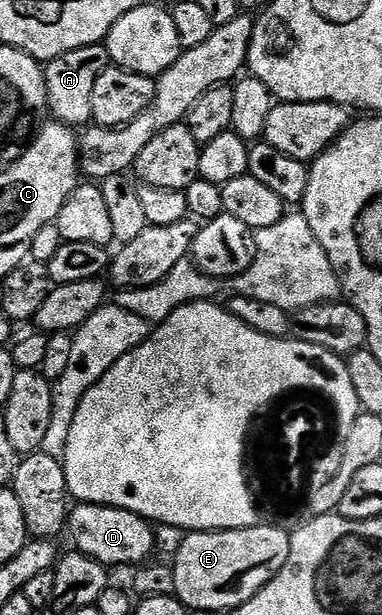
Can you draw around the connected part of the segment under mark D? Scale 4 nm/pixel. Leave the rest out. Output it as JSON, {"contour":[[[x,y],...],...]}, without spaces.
{"contour":[[[77,503],[70,510],[67,524],[67,535],[73,538],[72,546],[81,554],[99,561],[110,569],[133,566],[136,568],[144,564],[150,558],[148,555],[152,553],[153,546],[157,543],[157,535],[153,531],[156,531],[154,524],[149,520],[127,509],[98,503]]]}

